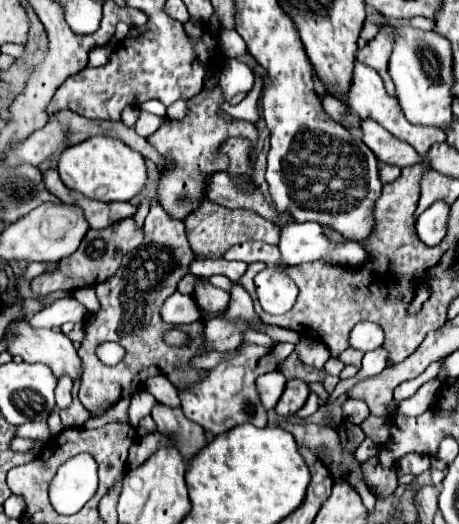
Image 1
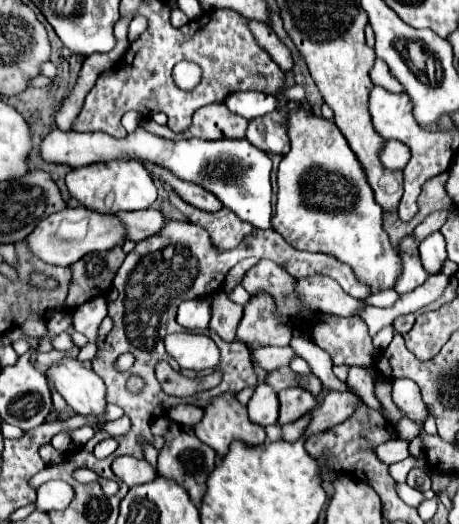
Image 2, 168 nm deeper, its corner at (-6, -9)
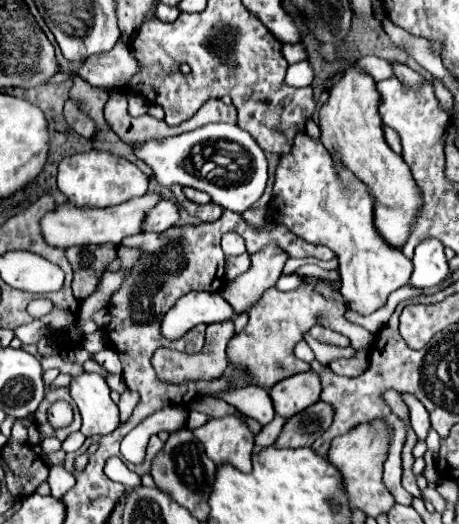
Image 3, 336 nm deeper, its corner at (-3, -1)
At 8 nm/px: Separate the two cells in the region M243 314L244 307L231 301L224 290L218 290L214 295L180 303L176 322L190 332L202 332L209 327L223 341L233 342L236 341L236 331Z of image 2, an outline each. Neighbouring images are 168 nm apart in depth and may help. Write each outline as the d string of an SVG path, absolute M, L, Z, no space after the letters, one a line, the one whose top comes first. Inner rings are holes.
M218 290L212 295L211 320L208 327L223 341L236 341L236 331L243 314L244 307L231 301L224 290Z
M212 295L183 301L177 310L177 324L184 328L185 331L202 332L209 326L211 305Z

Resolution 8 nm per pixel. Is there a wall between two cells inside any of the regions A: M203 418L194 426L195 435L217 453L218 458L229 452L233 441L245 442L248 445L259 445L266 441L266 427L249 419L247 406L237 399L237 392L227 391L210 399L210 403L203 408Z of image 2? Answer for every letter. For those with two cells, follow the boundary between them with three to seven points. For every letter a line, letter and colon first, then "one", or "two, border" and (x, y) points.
A: one

